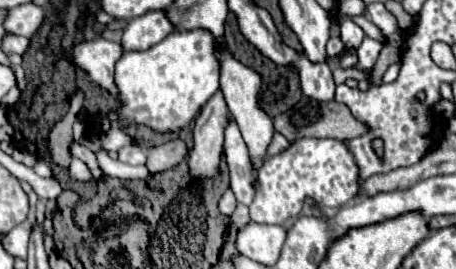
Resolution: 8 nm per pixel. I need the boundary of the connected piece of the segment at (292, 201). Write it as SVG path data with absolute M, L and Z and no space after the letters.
M303 137L293 141L279 155L269 157L259 169L259 187L251 203L251 221L257 223L285 223L289 217L299 217L303 201L309 197L323 209L339 209L349 201L359 199L361 181L351 149L339 139Z

